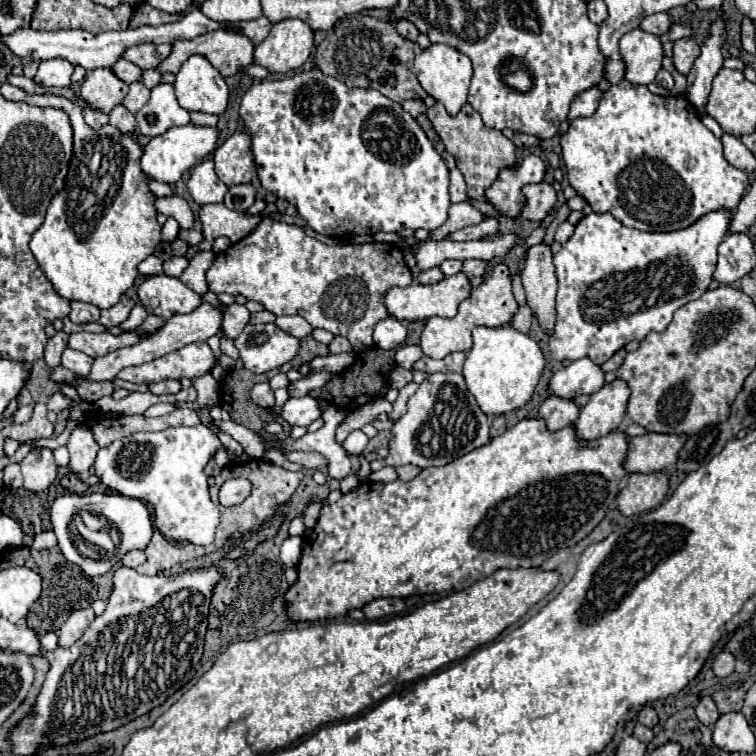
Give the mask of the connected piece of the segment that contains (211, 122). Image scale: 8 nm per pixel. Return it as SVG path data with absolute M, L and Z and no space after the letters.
M191 113L191 123L197 127L215 127L217 125L217 117L215 115L207 115L207 113Z

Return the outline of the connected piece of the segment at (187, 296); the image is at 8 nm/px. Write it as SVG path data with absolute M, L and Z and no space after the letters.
M169 275L147 277L137 289L137 297L147 313L161 319L171 319L177 313L191 313L203 303L201 295Z

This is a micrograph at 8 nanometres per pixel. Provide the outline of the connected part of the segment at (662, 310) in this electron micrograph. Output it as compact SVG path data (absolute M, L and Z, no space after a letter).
M721 207L721 211L711 211L681 231L669 233L649 233L625 227L609 213L589 213L577 227L573 237L563 243L561 251L553 255L555 273L559 279L557 289L557 319L553 333L549 335L551 357L557 361L569 359L577 361L589 357L593 363L603 365L613 353L625 347L629 341L641 341L649 331L663 331L673 313L689 301L699 299L713 281L713 271L717 267L717 247L729 233L733 211Z

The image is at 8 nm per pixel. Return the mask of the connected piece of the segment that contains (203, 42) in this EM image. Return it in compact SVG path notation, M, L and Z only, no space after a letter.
M211 31L211 33L205 33L197 39L177 39L177 43L173 43L171 47L171 53L169 57L165 59L165 63L159 63L157 65L157 71L159 73L177 73L179 67L191 57L191 55L203 55L205 59L209 59L209 63L221 71L223 77L231 77L239 71L239 67L245 67L249 63L253 63L253 49L255 45L245 37L245 35L239 35L239 33L231 33L231 31Z

